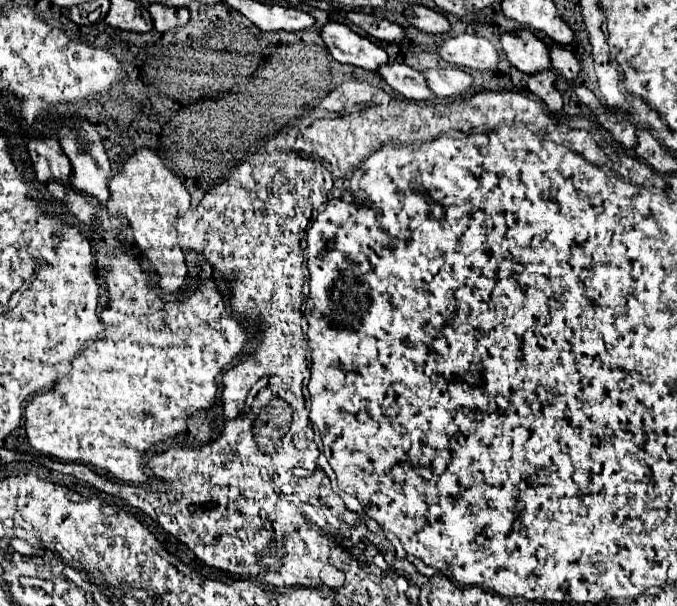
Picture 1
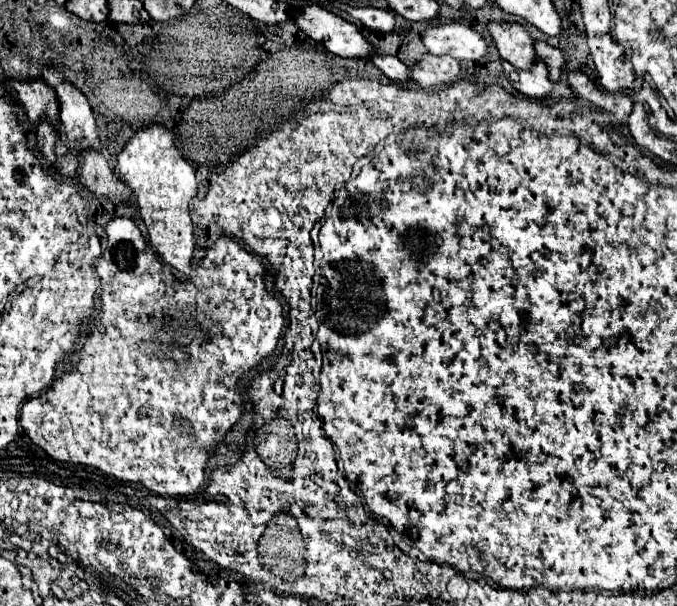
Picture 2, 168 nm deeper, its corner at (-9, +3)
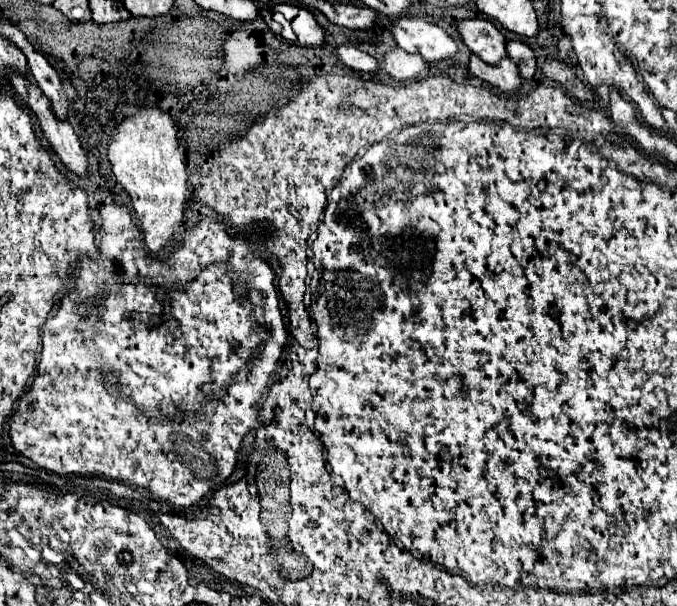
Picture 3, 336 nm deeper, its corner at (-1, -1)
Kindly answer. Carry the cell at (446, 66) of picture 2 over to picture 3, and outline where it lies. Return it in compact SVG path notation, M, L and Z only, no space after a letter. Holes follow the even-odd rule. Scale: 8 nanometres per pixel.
M394 49L384 57L384 69L396 81L408 81L408 79L418 79L426 75L426 71L430 69L430 63L426 63L420 55L410 55L402 49Z

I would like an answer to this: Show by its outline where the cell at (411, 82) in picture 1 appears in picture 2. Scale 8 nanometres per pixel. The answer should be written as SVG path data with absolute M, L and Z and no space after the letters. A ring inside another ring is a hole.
M374 53L374 55L370 55L370 61L394 83L404 83L410 77L410 69L394 55Z

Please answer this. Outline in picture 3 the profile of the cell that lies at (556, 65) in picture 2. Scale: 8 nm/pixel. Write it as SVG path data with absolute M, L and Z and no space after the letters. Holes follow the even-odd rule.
M508 41L506 49L508 49L508 57L518 65L520 75L524 79L534 79L534 73L536 73L534 51L522 41Z

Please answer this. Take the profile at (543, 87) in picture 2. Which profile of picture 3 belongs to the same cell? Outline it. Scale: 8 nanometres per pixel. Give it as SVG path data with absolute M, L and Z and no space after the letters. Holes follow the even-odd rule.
M472 55L468 69L472 75L480 77L482 81L496 85L502 93L514 93L524 83L518 67L510 59L502 59L502 63L498 63L498 65L488 65L482 59L478 59L476 55Z

